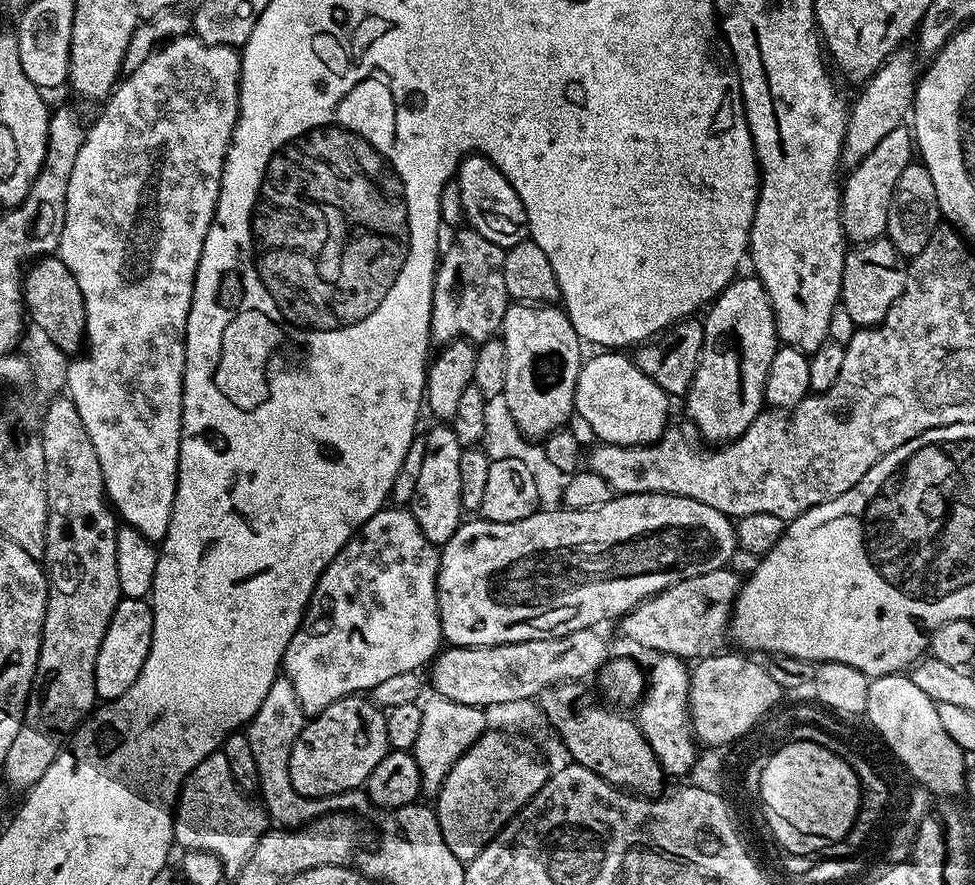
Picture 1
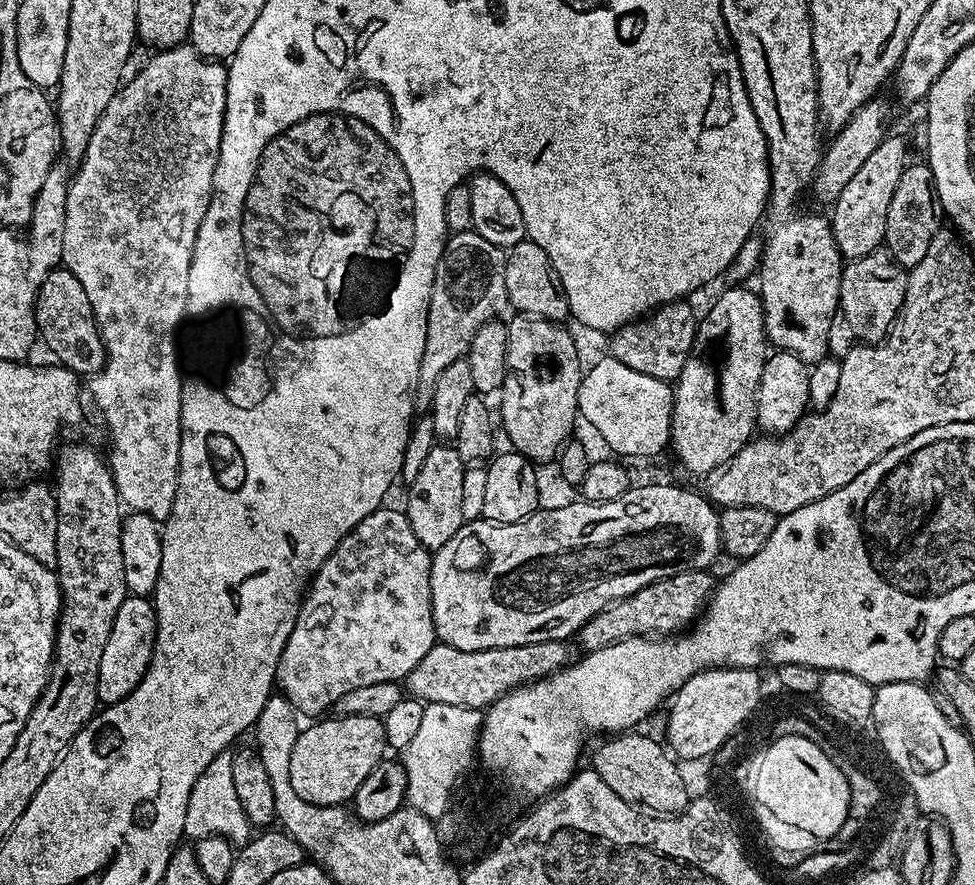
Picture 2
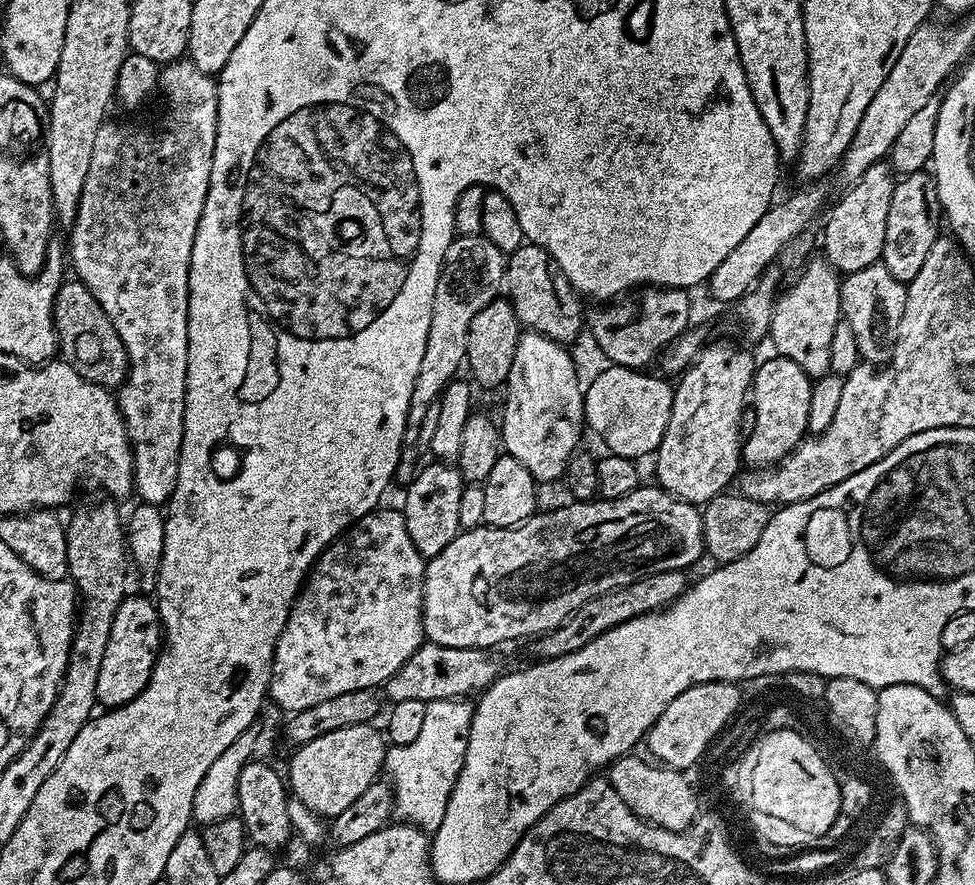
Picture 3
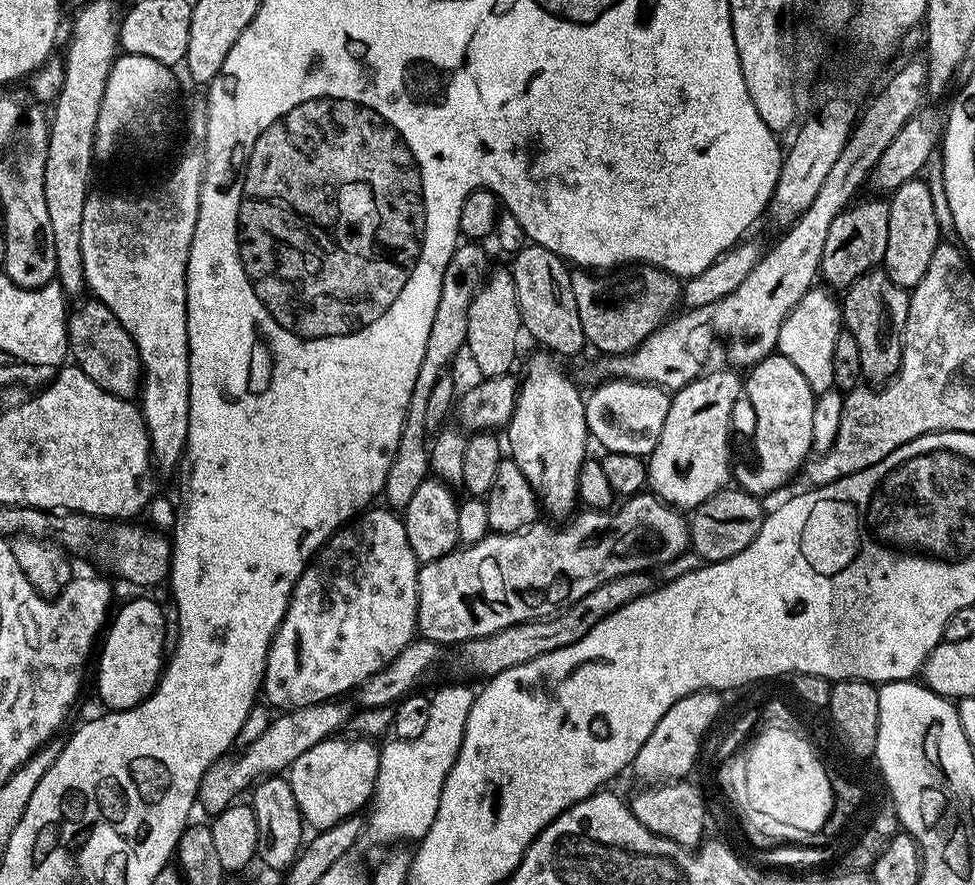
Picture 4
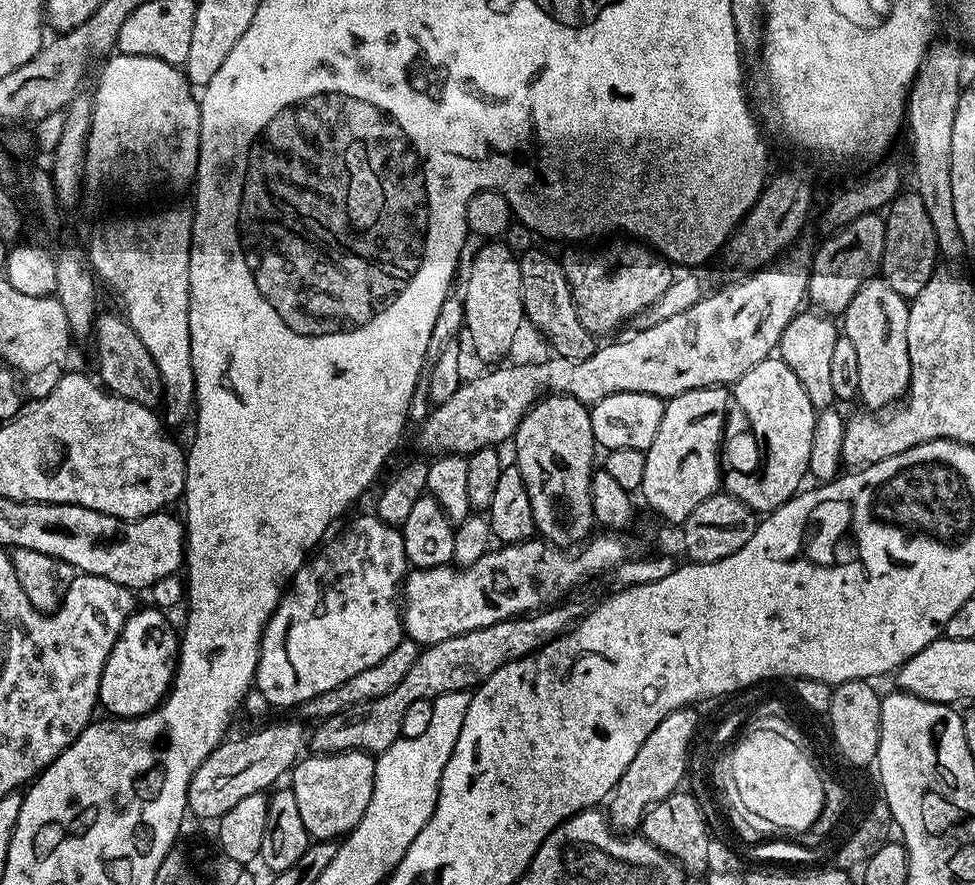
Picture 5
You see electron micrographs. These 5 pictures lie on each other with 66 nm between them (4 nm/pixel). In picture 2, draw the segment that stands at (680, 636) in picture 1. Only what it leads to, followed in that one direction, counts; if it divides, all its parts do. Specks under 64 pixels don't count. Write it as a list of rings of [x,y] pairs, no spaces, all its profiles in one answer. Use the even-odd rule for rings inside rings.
[[[691,568],[682,574],[670,574],[670,578],[658,578],[658,582],[650,582],[650,586],[642,586],[642,590],[624,600],[615,600],[594,614],[580,627],[578,641],[583,651],[590,653],[631,636],[667,638],[687,629],[699,617],[713,591],[714,579],[707,570],[699,572]]]

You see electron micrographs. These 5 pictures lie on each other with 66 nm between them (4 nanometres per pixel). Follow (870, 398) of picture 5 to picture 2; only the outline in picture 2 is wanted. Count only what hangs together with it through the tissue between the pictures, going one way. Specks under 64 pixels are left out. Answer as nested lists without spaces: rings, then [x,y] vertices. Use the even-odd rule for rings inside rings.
[[[877,250],[857,260],[849,260],[840,273],[839,315],[849,320],[857,341],[878,344],[888,339],[888,331],[906,298],[908,272],[886,250]]]

